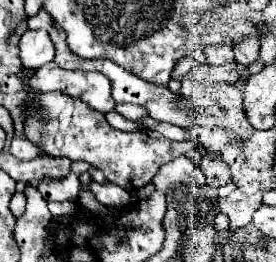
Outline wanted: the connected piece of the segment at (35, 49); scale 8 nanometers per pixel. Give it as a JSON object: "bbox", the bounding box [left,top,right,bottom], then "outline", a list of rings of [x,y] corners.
{"bbox":[19,30,55,68],"outline":[[[27,30],[19,40],[19,50],[25,68],[41,68],[55,56],[55,48],[43,30]]]}

